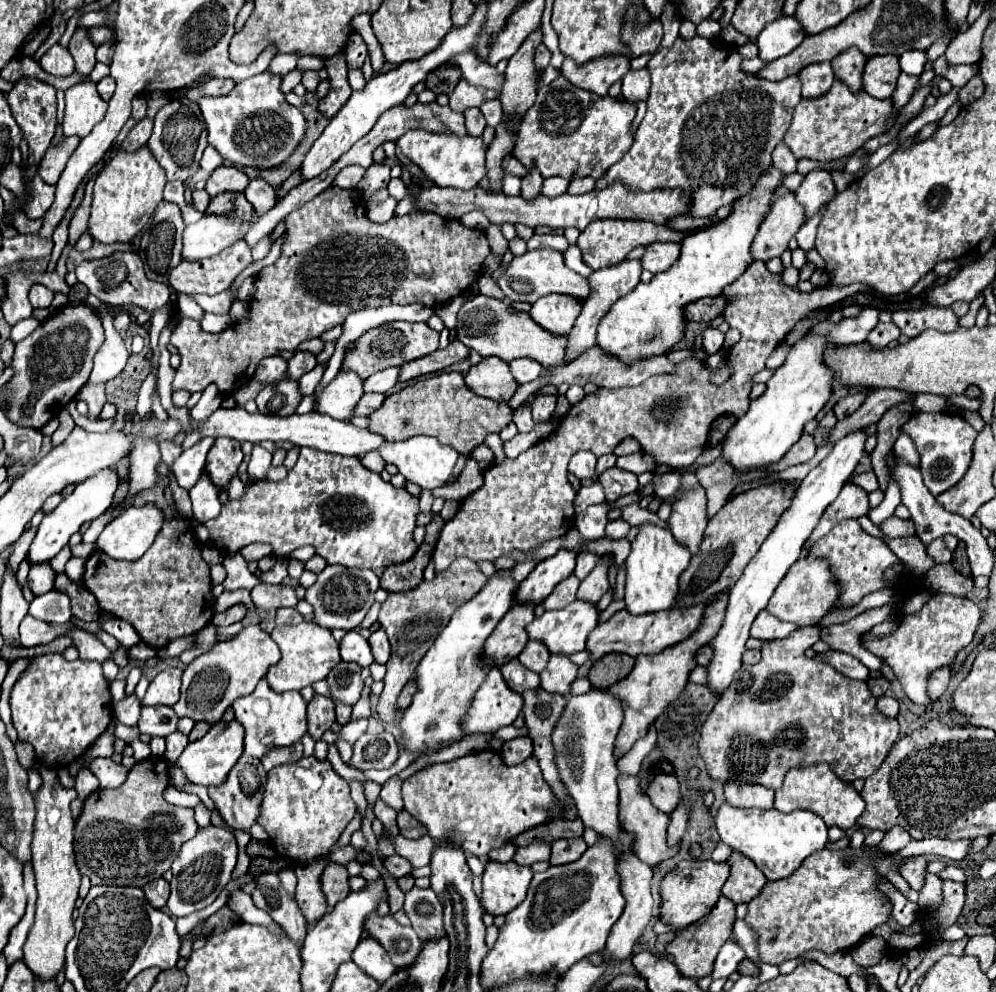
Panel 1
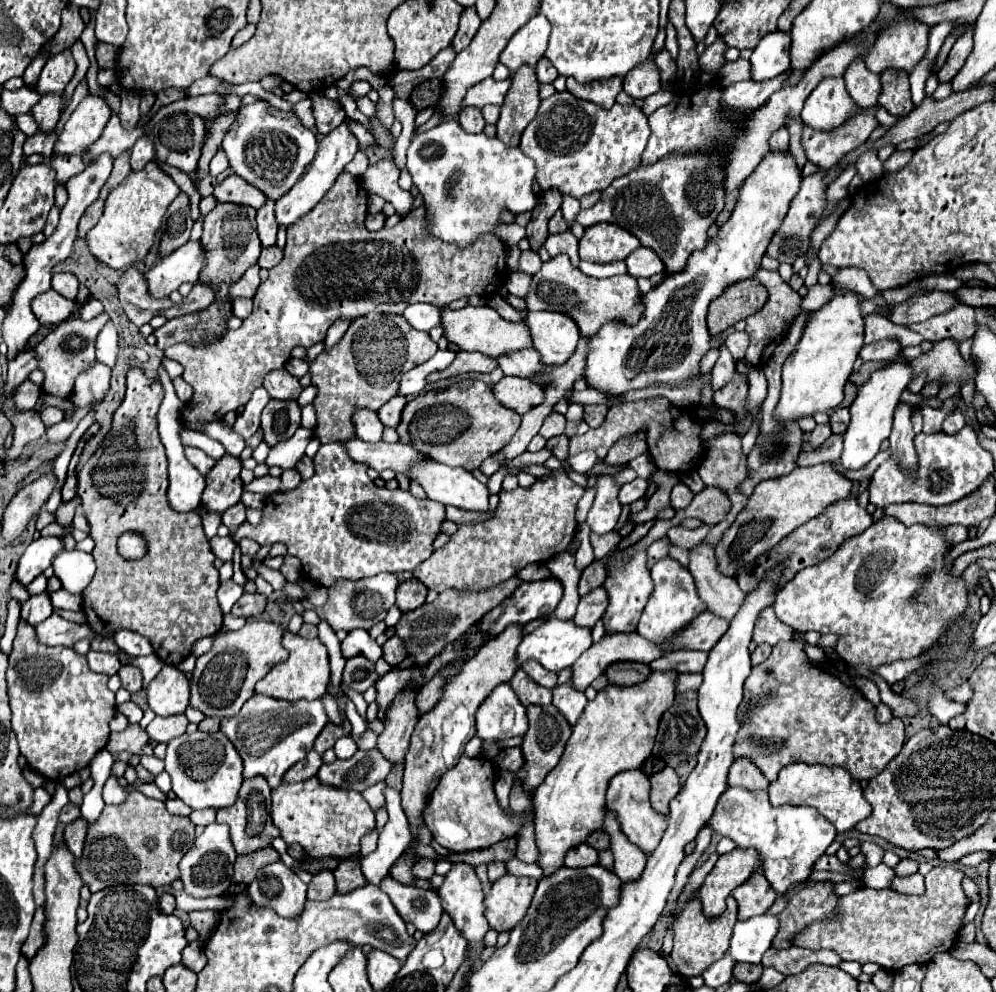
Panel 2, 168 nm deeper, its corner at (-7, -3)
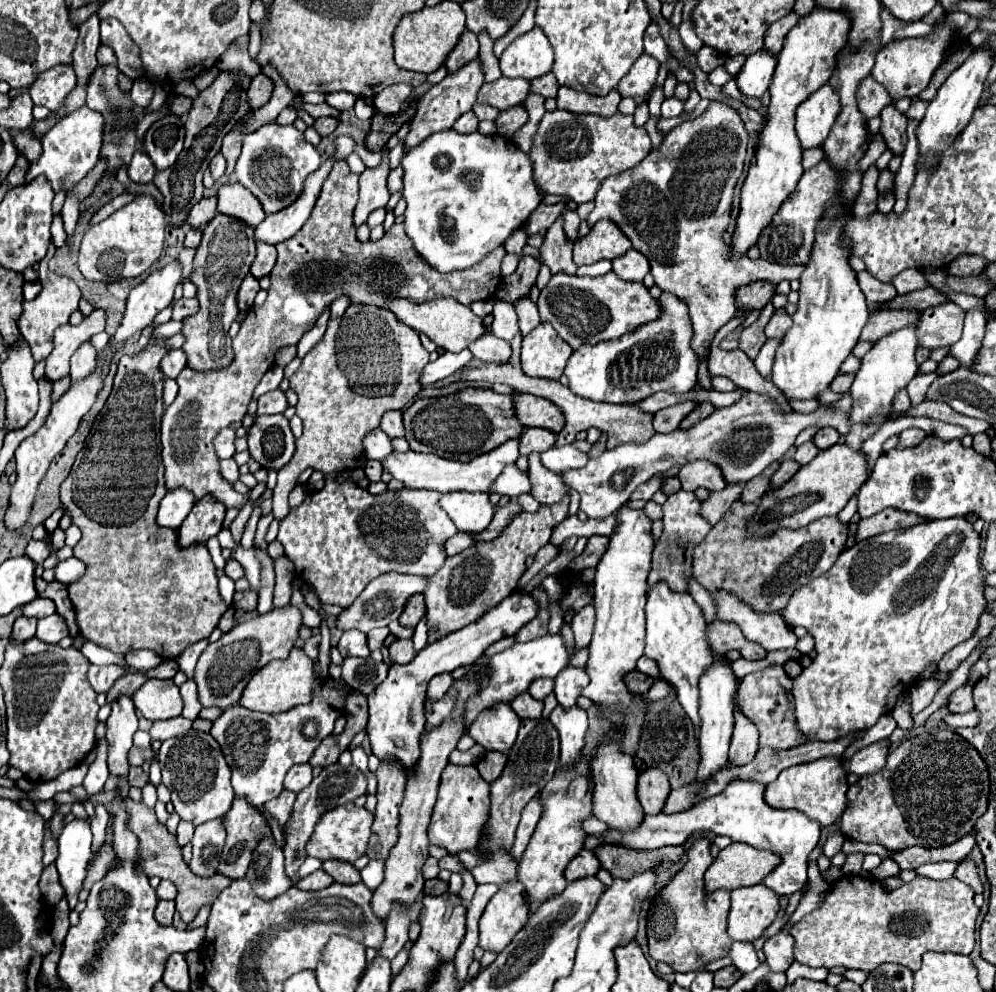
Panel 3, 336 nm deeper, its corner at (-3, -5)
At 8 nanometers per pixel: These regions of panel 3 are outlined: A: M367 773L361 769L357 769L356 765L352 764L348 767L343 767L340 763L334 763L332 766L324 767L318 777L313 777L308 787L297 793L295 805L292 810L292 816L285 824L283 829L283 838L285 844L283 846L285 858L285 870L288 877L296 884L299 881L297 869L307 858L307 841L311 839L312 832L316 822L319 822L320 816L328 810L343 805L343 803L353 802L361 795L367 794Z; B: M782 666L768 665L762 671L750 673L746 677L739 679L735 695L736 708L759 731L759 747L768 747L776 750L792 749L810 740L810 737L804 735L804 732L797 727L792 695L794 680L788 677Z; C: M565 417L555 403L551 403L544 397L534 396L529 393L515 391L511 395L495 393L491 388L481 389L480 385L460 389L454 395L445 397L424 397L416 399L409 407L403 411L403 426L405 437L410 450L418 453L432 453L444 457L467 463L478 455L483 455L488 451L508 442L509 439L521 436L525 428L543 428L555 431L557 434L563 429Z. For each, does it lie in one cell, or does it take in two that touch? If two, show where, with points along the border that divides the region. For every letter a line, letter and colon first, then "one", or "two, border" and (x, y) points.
A: one
B: one
C: two, border (511, 395), (515, 415), (525, 427)

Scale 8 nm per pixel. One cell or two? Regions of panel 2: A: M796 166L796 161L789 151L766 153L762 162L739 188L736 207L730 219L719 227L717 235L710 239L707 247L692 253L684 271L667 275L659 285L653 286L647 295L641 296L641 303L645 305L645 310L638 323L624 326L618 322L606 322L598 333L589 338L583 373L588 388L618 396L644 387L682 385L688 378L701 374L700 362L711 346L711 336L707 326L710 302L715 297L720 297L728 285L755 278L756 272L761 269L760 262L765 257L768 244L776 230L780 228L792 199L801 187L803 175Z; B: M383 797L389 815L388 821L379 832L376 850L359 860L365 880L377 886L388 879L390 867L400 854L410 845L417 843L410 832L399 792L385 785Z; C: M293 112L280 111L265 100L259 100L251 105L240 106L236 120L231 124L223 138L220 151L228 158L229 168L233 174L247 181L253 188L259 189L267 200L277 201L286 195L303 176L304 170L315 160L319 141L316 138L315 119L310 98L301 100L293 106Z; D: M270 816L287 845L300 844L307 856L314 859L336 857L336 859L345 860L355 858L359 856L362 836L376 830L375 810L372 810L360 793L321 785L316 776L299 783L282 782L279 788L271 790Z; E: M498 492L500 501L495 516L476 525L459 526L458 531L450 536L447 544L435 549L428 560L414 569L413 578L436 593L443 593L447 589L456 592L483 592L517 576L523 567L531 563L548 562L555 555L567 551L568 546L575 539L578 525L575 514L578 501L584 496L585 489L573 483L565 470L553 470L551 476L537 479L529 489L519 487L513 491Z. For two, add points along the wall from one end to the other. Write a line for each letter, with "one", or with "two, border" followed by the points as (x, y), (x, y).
A: one
B: one
C: two, border (293, 112), (306, 127), (315, 132)
D: one
E: one

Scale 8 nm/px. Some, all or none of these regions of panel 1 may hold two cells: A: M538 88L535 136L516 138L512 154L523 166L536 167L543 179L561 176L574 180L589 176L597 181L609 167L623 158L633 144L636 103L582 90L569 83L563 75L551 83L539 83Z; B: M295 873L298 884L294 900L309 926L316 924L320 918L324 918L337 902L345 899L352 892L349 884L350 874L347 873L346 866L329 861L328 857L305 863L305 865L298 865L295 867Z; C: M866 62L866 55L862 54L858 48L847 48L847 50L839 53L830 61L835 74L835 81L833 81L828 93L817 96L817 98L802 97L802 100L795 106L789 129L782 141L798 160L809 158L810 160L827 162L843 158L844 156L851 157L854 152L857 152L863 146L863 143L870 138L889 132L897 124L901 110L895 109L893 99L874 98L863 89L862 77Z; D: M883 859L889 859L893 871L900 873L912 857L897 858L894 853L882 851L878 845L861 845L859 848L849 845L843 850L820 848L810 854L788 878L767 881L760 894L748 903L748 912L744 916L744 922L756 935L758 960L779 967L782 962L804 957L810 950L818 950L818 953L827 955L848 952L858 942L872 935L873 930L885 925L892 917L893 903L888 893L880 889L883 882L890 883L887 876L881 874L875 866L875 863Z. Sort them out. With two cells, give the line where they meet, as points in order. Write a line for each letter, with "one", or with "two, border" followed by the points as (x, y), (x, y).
A: one
B: two, border (328, 860), (319, 876), (319, 882), (329, 909)
C: two, border (835, 77), (838, 77), (854, 91), (862, 89)
D: one

